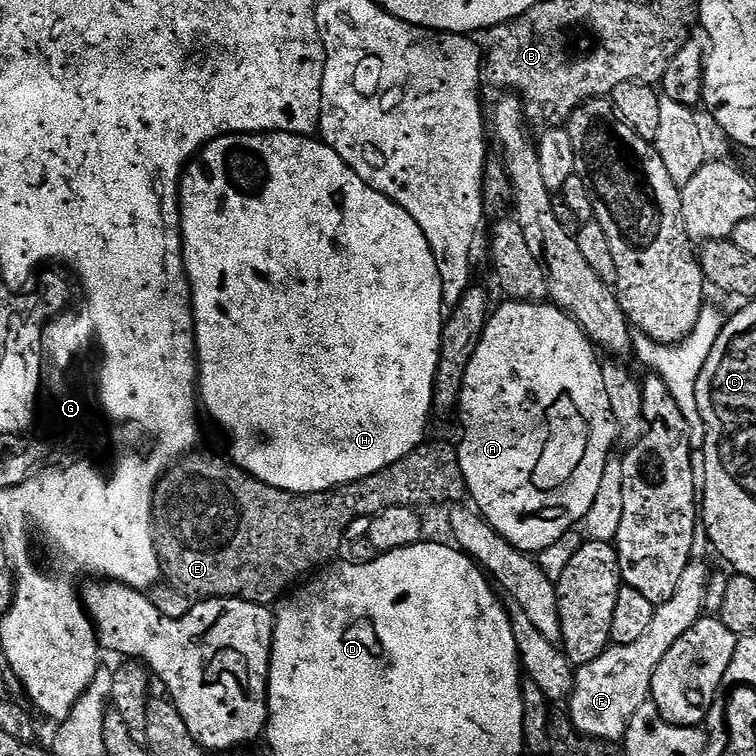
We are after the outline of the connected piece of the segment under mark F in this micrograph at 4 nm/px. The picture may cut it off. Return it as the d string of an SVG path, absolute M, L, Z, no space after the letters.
M704 562L688 564L686 570L682 570L682 579L678 581L678 590L674 590L674 598L657 607L654 622L650 622L646 634L642 634L638 642L612 644L598 658L594 658L594 662L575 669L576 681L566 701L566 711L581 737L596 742L623 741L634 714L638 714L638 706L646 703L652 695L654 670L658 670L658 662L662 662L666 650L678 642L678 630L695 629L705 615L704 599L709 575L710 568Z

